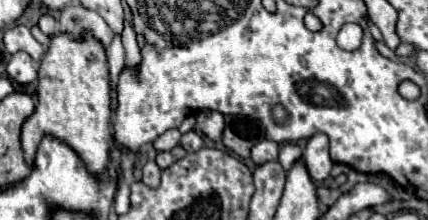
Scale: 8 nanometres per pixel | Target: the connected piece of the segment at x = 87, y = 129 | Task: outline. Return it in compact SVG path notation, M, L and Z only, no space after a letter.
M83 31L83 41L73 41L69 33L51 35L47 53L39 67L39 87L35 111L25 119L21 131L21 145L25 161L33 167L35 151L43 135L53 135L67 143L85 161L87 169L95 175L103 173L109 163L111 147L111 79L107 53L101 41L93 41L89 33Z

